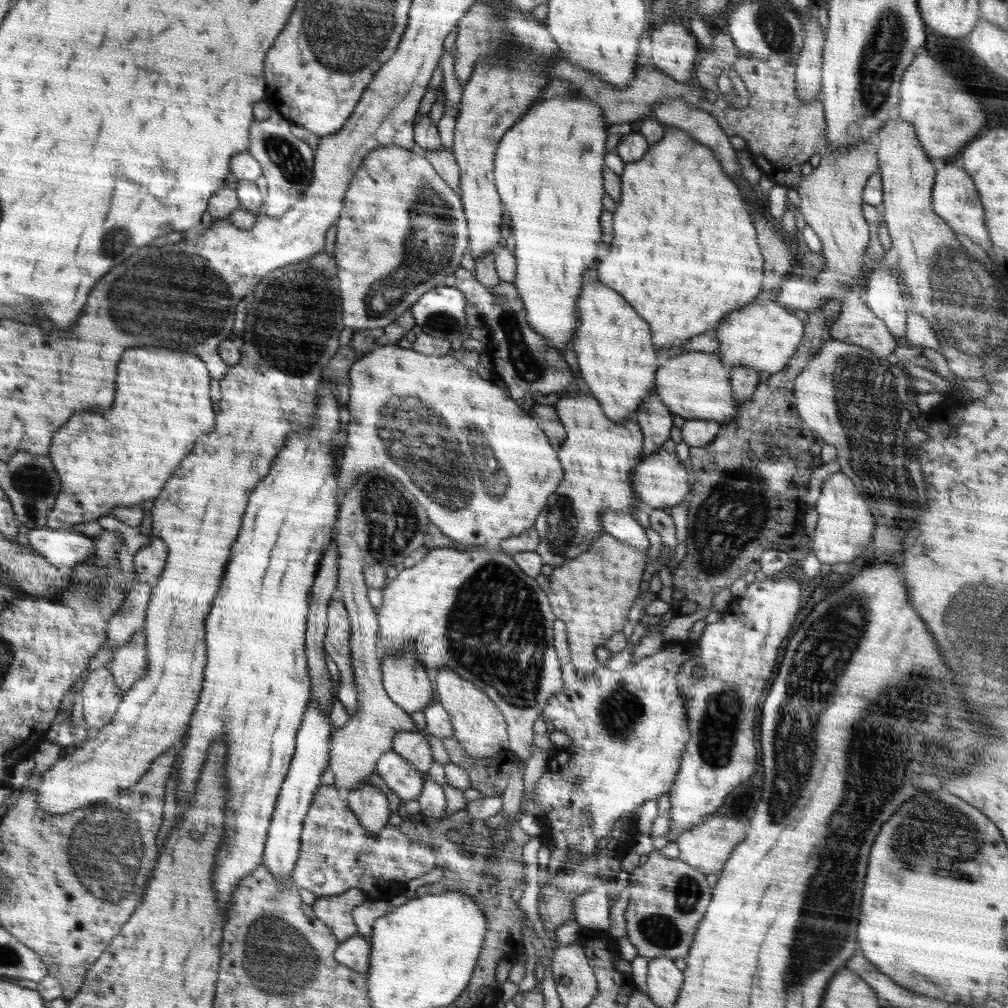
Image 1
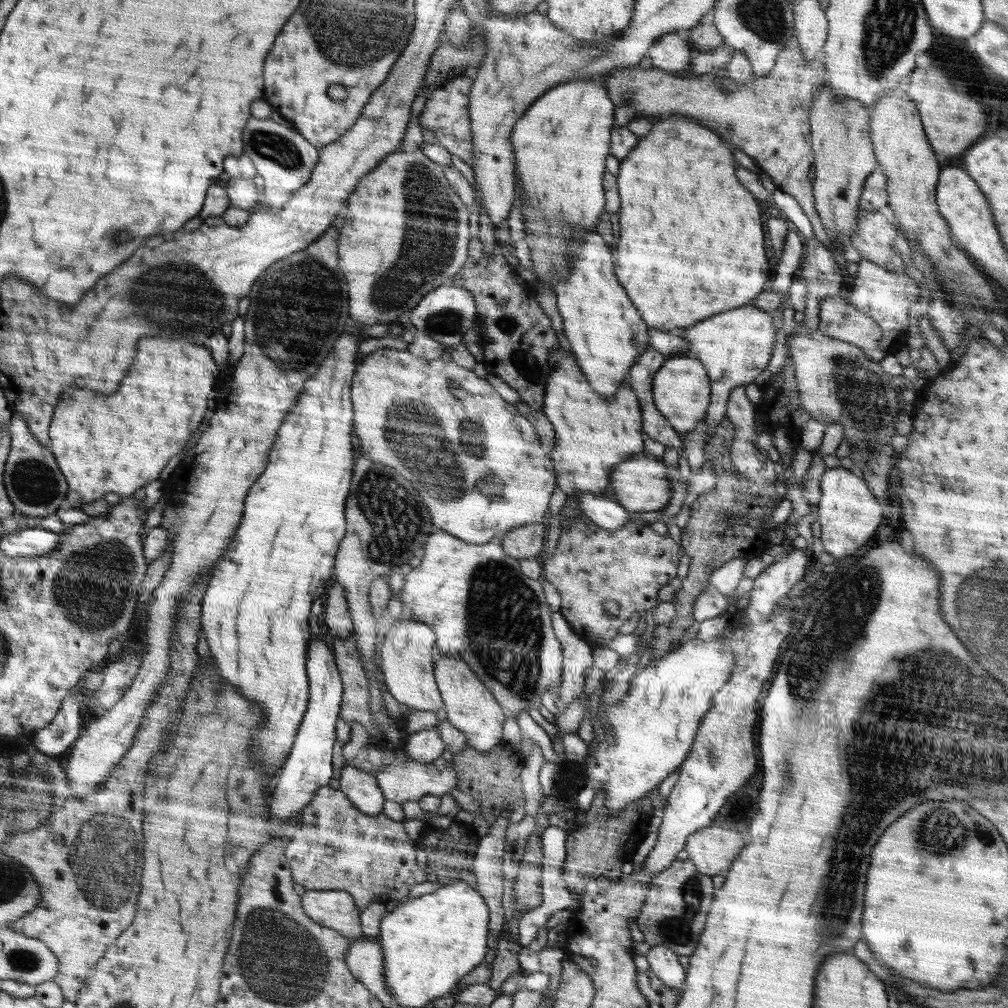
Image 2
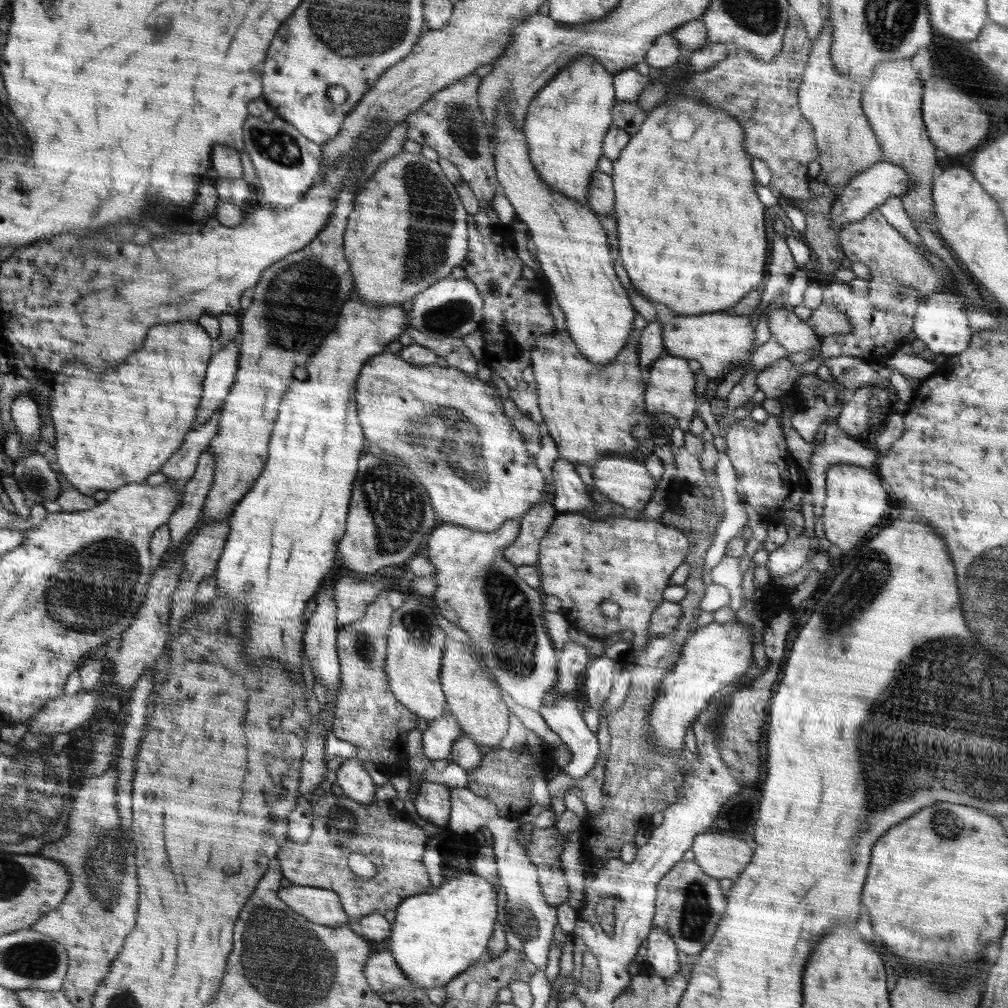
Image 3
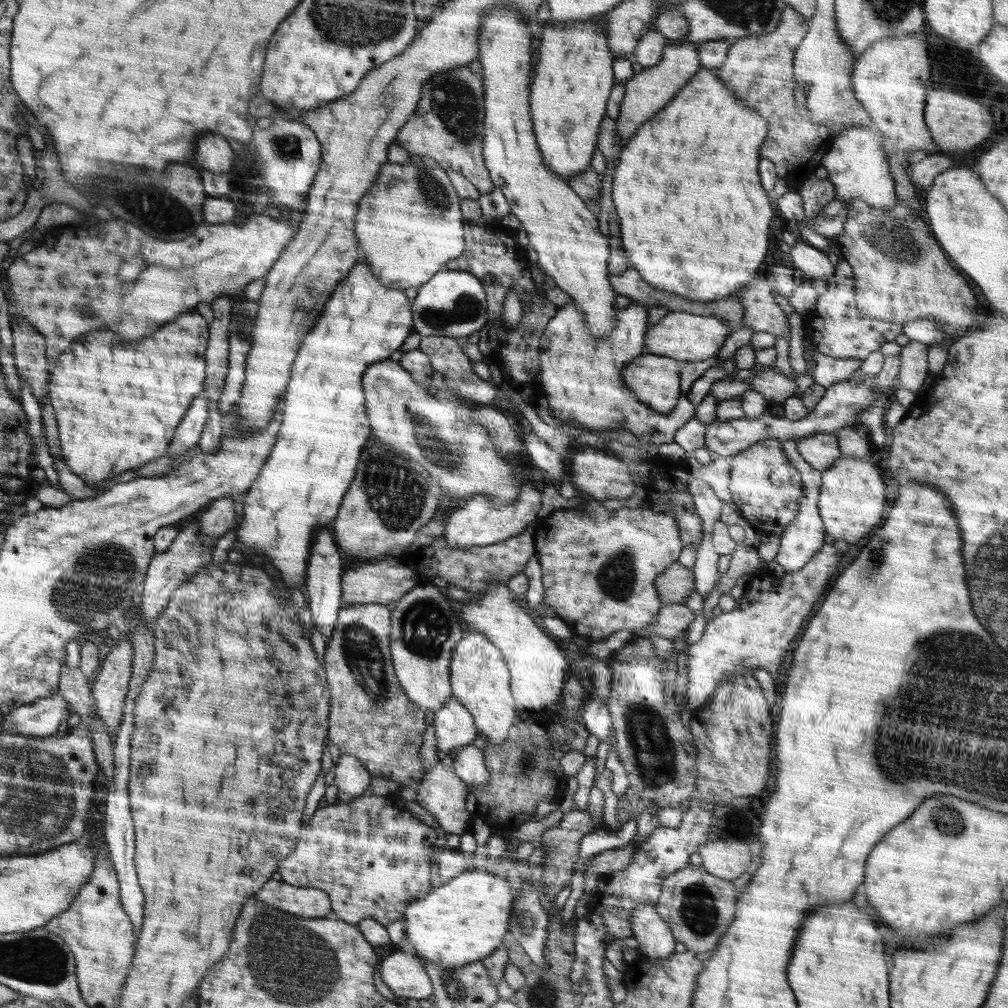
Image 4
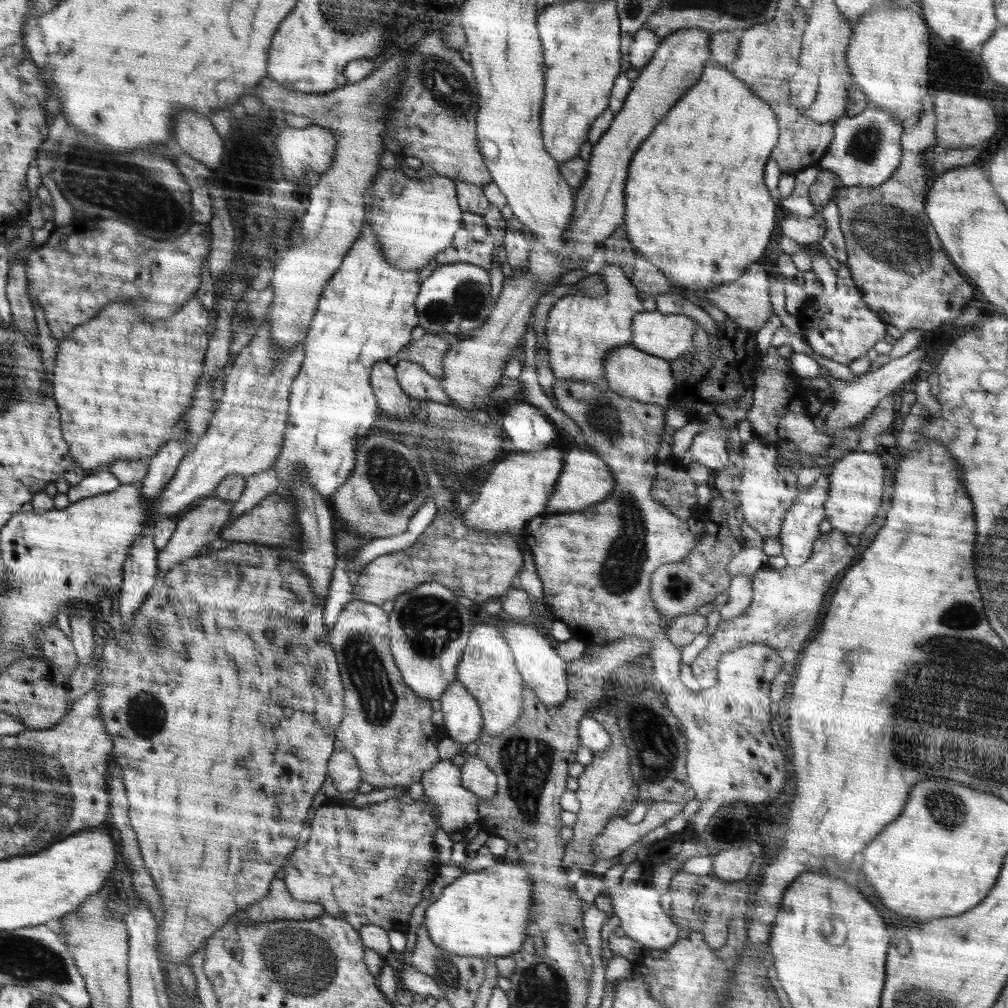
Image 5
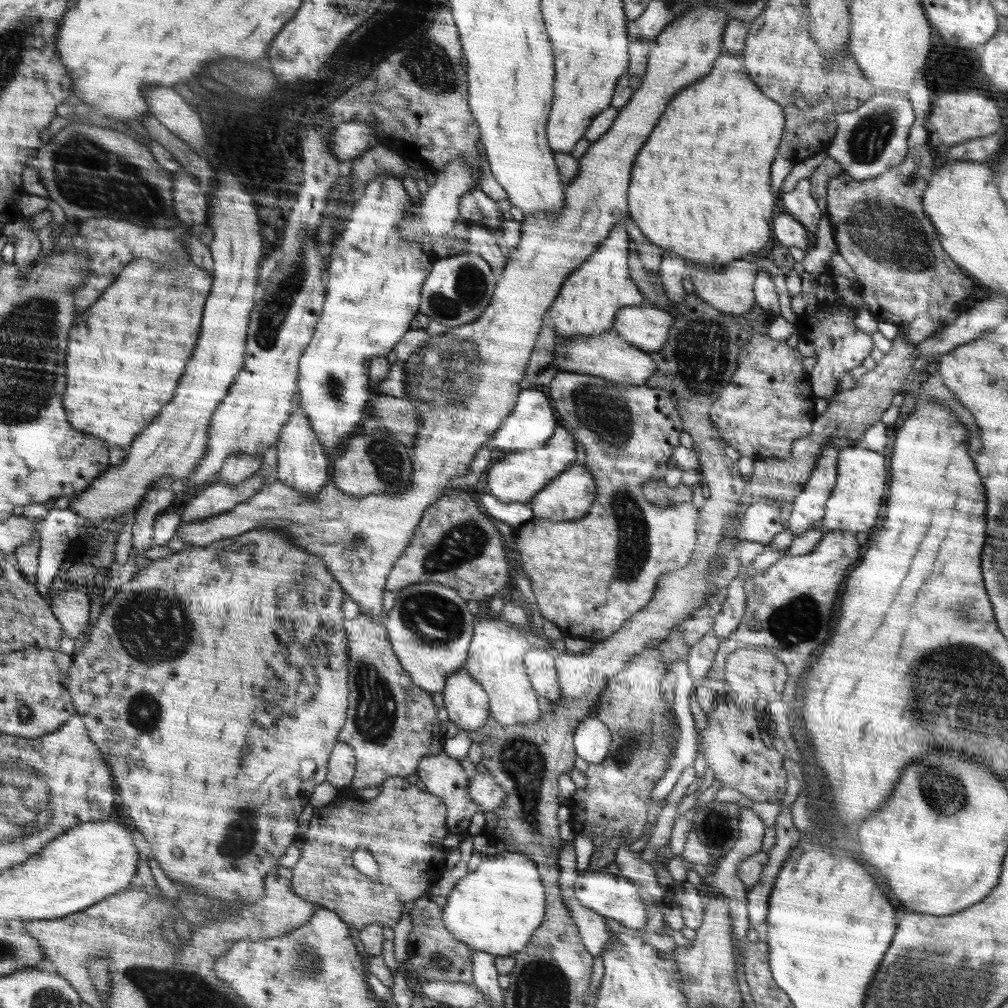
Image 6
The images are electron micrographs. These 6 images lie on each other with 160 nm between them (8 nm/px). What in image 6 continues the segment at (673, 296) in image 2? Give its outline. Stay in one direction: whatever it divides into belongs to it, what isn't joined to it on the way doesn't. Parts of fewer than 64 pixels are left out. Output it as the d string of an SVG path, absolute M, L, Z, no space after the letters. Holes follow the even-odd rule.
M723 52L708 75L680 90L668 102L632 168L627 194L630 216L652 244L658 245L662 252L684 256L698 272L722 272L728 260L754 256L772 234L774 218L770 212L774 210L775 196L770 188L770 168L782 140L785 114L775 100L758 90L746 74L744 64L742 55Z

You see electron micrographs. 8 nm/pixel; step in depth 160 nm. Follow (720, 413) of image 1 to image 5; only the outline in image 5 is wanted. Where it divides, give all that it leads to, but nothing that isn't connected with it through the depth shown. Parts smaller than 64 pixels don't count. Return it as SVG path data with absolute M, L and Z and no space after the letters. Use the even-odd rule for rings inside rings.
M631 345L612 349L605 354L603 358L603 377L610 390L616 394L625 395L626 398L665 407L672 403L674 381L669 361L642 352Z

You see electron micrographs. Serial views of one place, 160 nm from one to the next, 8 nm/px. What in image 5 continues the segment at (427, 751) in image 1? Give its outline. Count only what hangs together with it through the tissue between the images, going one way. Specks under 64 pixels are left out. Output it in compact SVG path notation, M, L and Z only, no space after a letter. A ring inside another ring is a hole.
M456 680L448 685L439 700L448 738L463 746L476 741L483 728L483 716L476 697Z

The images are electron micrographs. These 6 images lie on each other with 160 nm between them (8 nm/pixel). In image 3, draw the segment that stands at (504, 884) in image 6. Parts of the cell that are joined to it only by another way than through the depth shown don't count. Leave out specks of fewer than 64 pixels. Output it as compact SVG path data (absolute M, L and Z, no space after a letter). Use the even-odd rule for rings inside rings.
M473 872L452 877L435 892L405 898L398 905L387 948L415 987L427 991L444 986L485 956L499 919L496 898L492 884Z

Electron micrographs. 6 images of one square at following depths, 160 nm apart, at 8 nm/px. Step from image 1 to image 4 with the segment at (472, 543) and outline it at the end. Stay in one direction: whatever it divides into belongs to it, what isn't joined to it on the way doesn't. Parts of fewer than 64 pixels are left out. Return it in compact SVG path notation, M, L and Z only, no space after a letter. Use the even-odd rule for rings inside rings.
M388 358L371 364L364 371L361 383L371 434L426 468L436 482L433 487L450 511L482 493L489 496L495 507L516 498L521 482L507 462L509 456L495 451L489 432L475 422L476 411L467 404L470 400L452 392L445 380L435 396L430 396L427 388L431 378L416 382L410 372Z

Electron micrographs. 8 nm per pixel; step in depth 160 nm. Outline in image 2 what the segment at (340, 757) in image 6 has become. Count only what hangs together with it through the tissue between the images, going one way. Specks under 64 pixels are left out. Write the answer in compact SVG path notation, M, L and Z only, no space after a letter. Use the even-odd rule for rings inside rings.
M345 764L339 780L340 791L362 814L368 816L382 814L386 800L375 780L374 773L362 772L354 766Z

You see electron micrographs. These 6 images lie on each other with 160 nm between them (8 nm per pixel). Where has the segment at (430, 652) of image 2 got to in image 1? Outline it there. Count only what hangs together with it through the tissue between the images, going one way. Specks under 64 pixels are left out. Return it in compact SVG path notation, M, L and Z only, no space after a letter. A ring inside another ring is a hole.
M412 649L382 655L383 687L407 713L423 711L433 703L432 684L426 668Z

